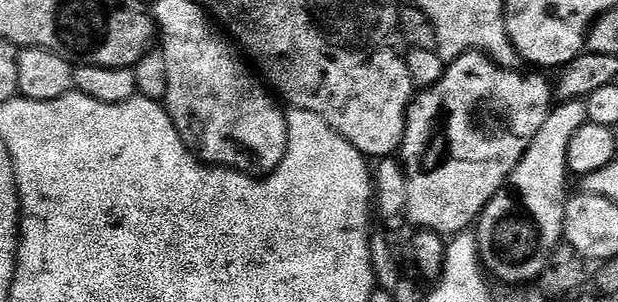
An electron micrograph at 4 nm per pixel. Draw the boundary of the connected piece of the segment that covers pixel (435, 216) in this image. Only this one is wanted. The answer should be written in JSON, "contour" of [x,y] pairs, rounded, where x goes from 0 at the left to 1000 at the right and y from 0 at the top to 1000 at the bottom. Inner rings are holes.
{"contour":[[[757,166],[752,179],[744,179],[735,205],[725,209],[720,222],[720,248],[717,265],[710,265],[710,278],[686,288],[680,305],[670,308],[668,334],[662,341],[662,368],[659,371],[659,397],[655,401],[655,447],[649,467],[649,493],[646,500],[647,533],[655,553],[655,570],[662,583],[659,609],[659,689],[655,692],[655,722],[675,762],[696,762],[715,781],[731,781],[736,775],[751,775],[770,738],[778,705],[788,689],[788,675],[794,675],[794,662],[804,639],[817,619],[817,606],[824,599],[827,570],[840,543],[840,530],[846,530],[846,517],[853,503],[853,490],[859,477],[859,464],[866,450],[866,437],[872,437],[872,424],[879,424],[879,411],[885,397],[888,368],[898,348],[898,298],[888,272],[880,258],[880,242],[856,238],[862,245],[841,245],[837,225],[809,219],[806,205],[799,205],[790,179],[780,179],[777,166]],[[777,351],[786,351],[794,374],[804,391],[817,391],[817,417],[804,417],[799,430],[783,430],[772,407],[772,361]]]}

